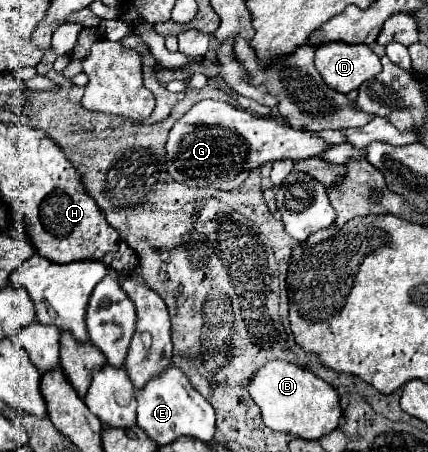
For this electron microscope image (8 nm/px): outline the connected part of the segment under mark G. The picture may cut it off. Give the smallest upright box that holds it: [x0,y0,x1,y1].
[166,101,328,189]

